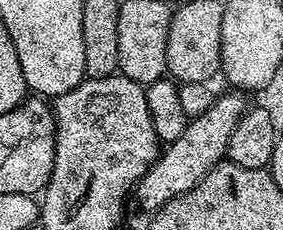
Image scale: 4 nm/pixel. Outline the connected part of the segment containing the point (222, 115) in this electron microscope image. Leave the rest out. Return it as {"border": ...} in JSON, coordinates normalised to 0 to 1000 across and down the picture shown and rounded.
{"border":[[[802,400],[816,409],[777,404],[763,422],[753,470],[739,470],[728,487],[710,487],[710,504],[671,517],[654,557],[654,574],[640,574],[640,591],[625,591],[625,609],[587,622],[583,648],[565,665],[562,691],[527,730],[527,748],[470,830],[470,861],[491,874],[491,896],[516,922],[544,922],[565,913],[597,870],[611,870],[625,852],[640,852],[654,835],[668,835],[668,817],[682,817],[724,770],[753,726],[774,717],[802,683],[802,648],[809,643],[809,591],[823,591],[823,557],[837,557],[845,513],[855,496],[869,496],[880,474],[880,448],[869,443],[862,413],[845,400]]]}

